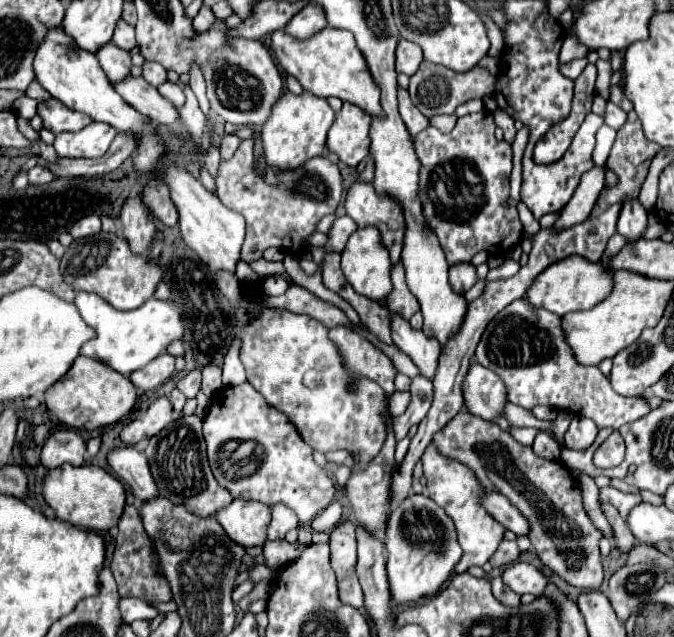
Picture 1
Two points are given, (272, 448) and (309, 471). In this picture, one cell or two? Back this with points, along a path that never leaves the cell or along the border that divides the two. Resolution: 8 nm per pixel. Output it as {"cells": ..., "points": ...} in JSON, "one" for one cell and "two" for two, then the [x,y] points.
{"cells":"one","points":[[279,459]]}

